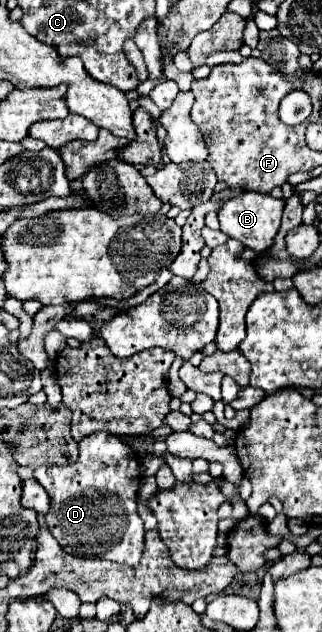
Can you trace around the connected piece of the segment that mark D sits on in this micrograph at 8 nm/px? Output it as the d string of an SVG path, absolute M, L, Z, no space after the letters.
M108 432L82 438L78 448L80 456L70 466L34 468L34 478L50 496L50 512L44 516L46 526L70 554L136 566L144 552L144 526L136 510L140 464L130 446Z

